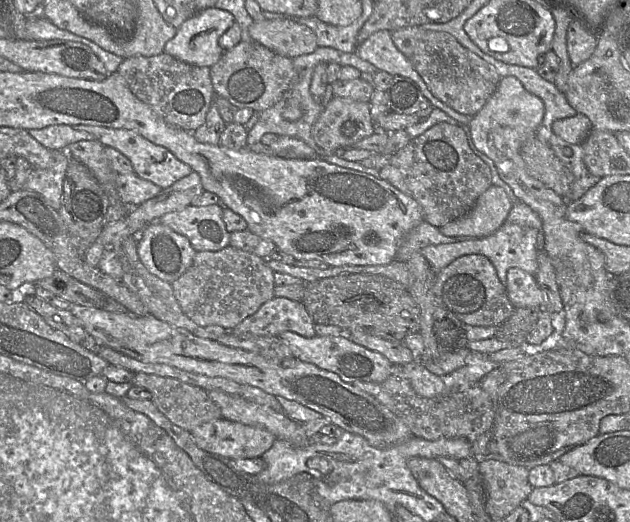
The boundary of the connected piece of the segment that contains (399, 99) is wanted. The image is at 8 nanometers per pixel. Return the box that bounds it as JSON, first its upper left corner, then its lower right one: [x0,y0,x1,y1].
[385,75,435,119]

